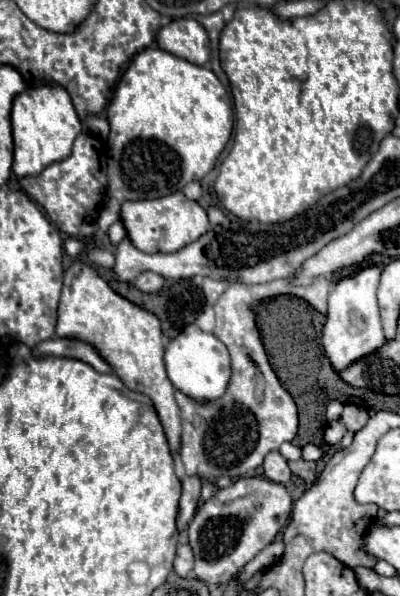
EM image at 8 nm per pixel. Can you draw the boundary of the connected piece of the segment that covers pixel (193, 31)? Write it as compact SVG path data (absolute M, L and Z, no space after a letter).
M194 18L174 20L158 32L158 46L178 58L204 66L210 60L208 32Z

